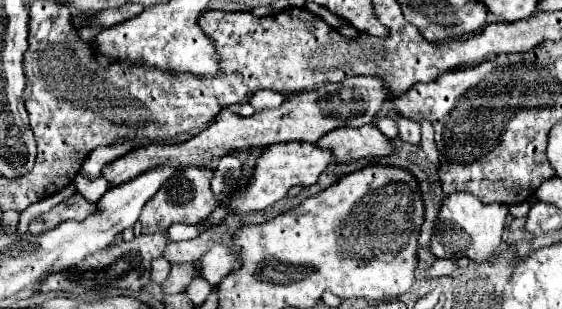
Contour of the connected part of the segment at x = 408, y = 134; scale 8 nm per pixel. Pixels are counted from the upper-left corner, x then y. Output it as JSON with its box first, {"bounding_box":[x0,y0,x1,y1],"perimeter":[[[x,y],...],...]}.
{"bounding_box":[396,117,420,143],"perimeter":[[[396,117],[396,125],[400,131],[400,139],[408,143],[420,143],[420,123],[404,117]]]}

